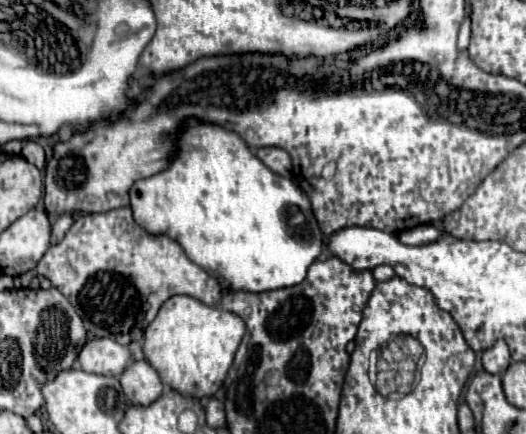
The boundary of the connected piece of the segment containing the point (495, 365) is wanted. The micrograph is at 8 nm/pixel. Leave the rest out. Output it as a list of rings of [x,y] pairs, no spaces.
[[[498,339],[490,349],[484,351],[482,365],[484,365],[484,369],[488,373],[494,373],[494,375],[500,375],[500,373],[504,373],[508,369],[508,365],[510,365],[510,351],[508,351],[504,339]]]

